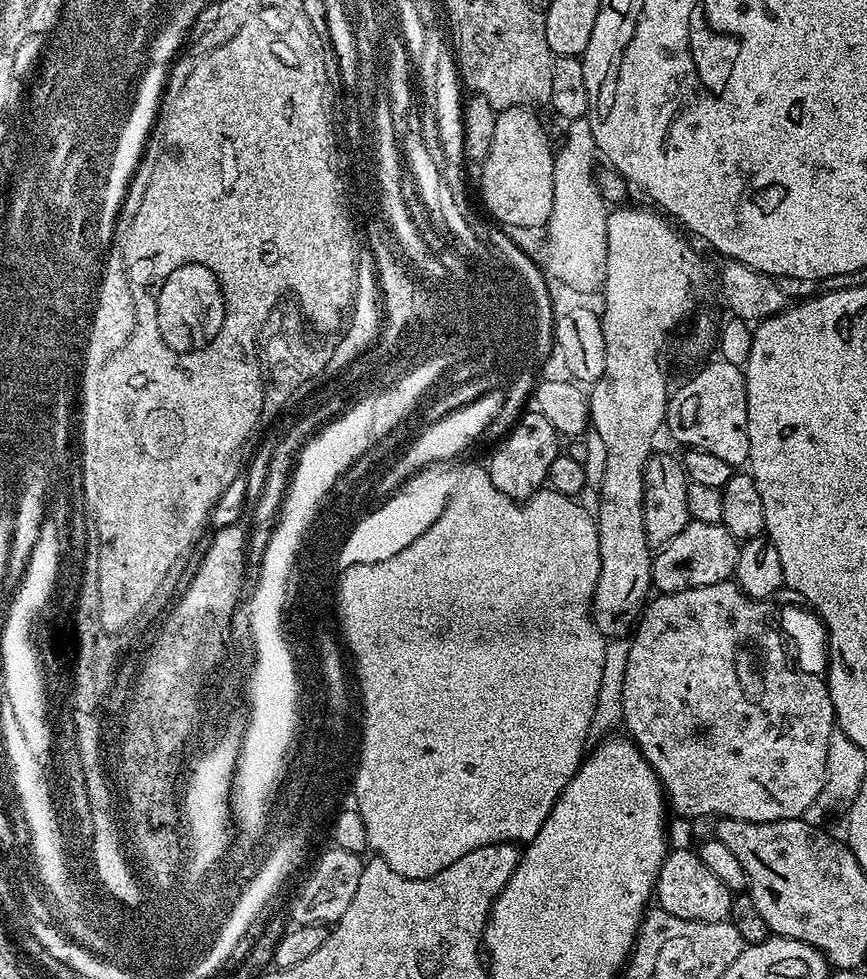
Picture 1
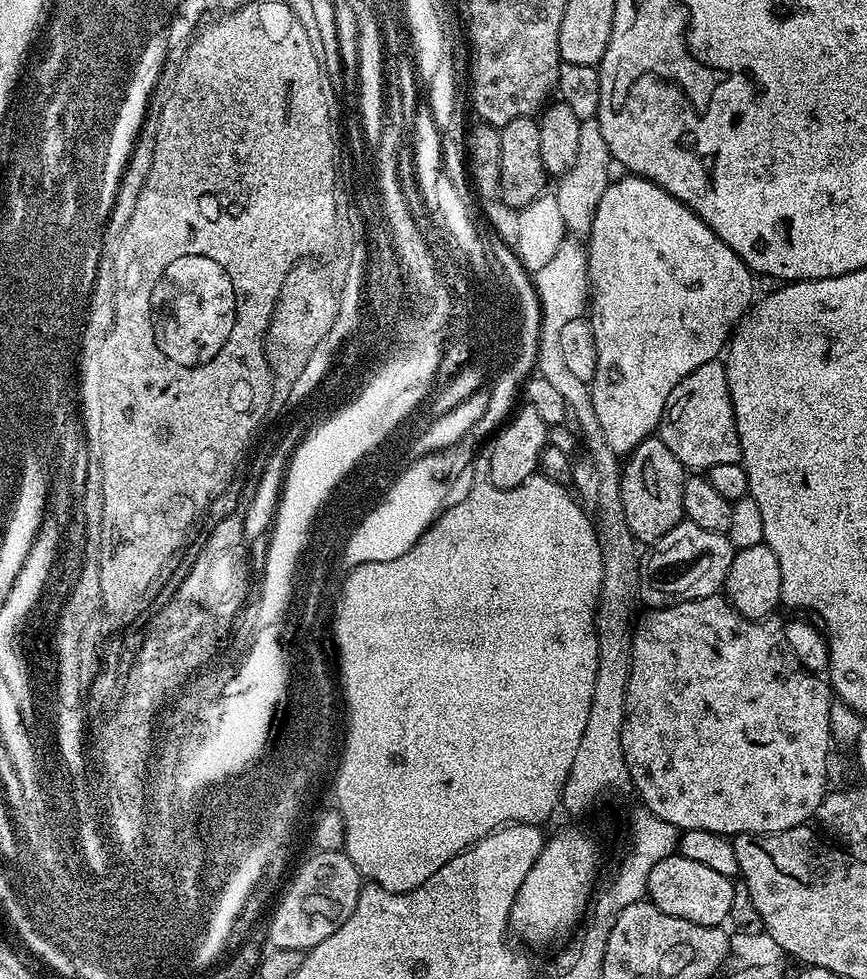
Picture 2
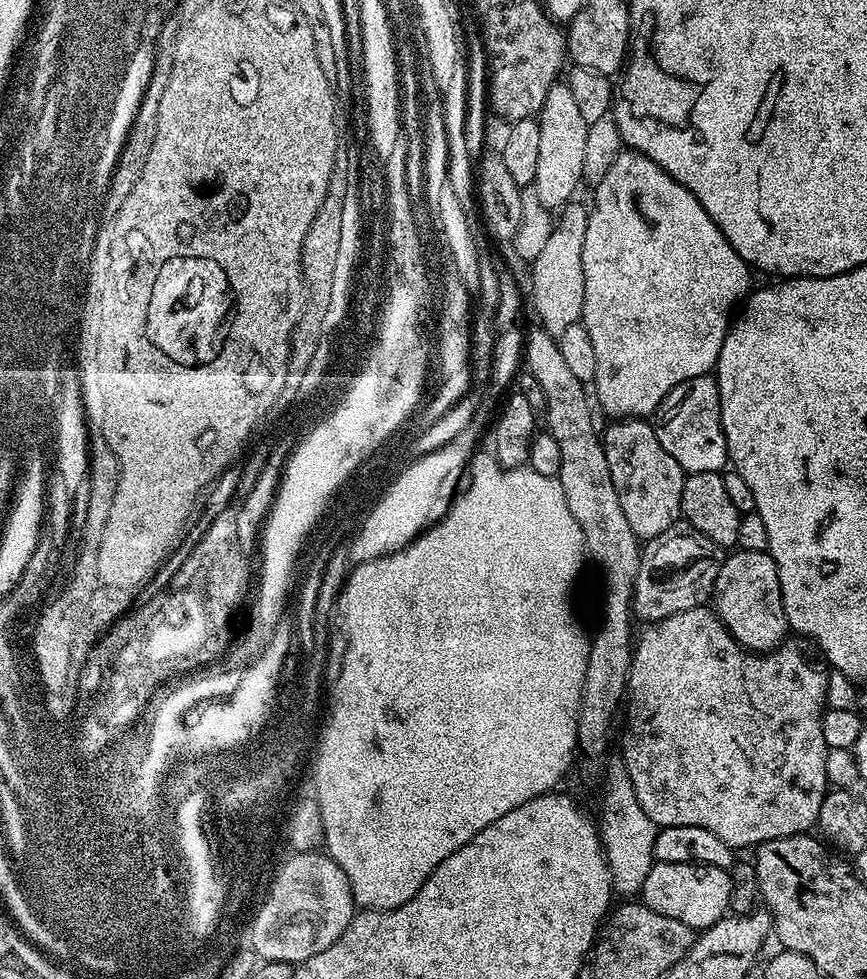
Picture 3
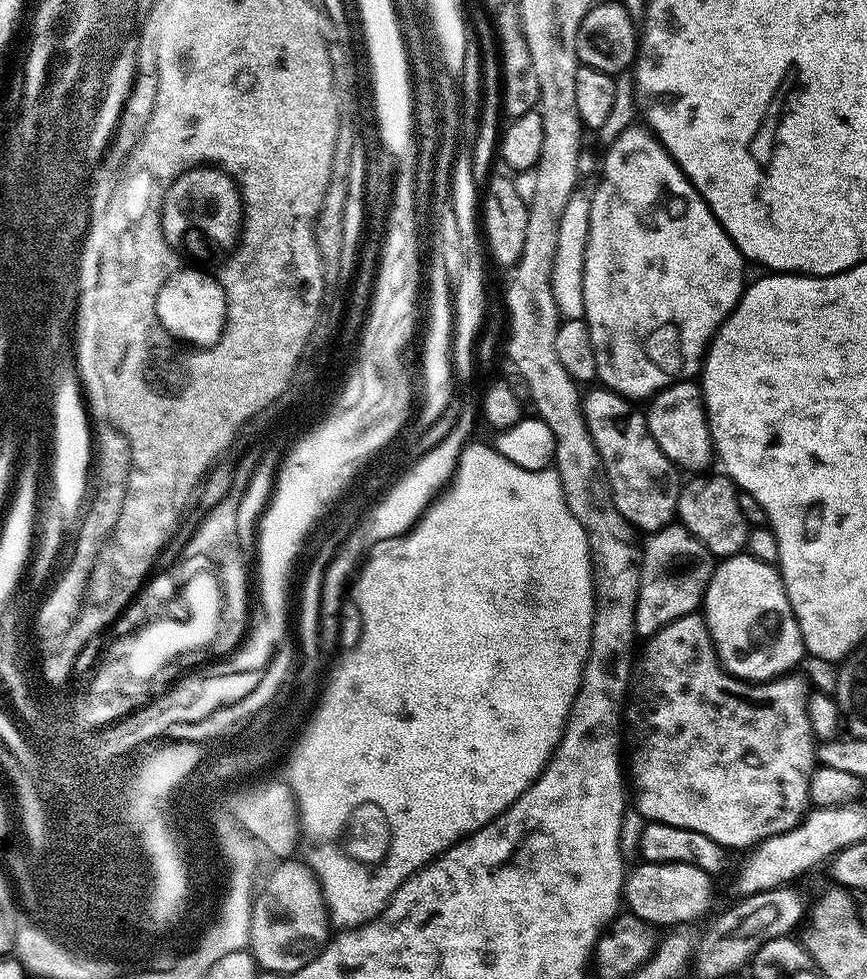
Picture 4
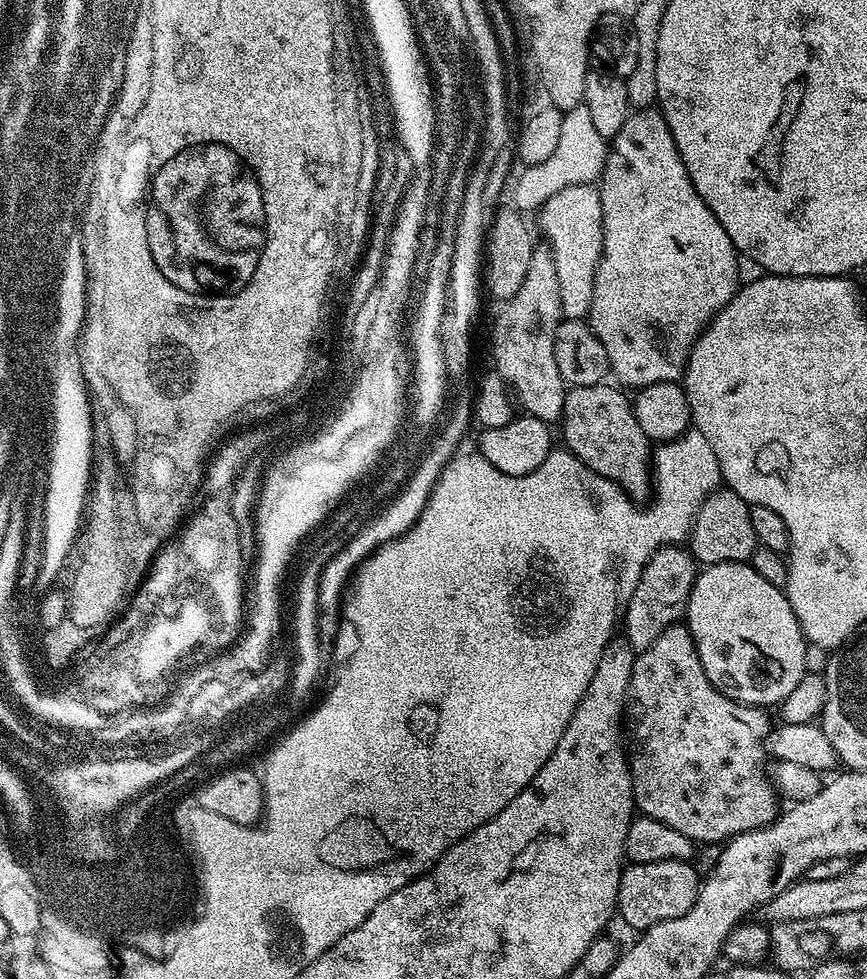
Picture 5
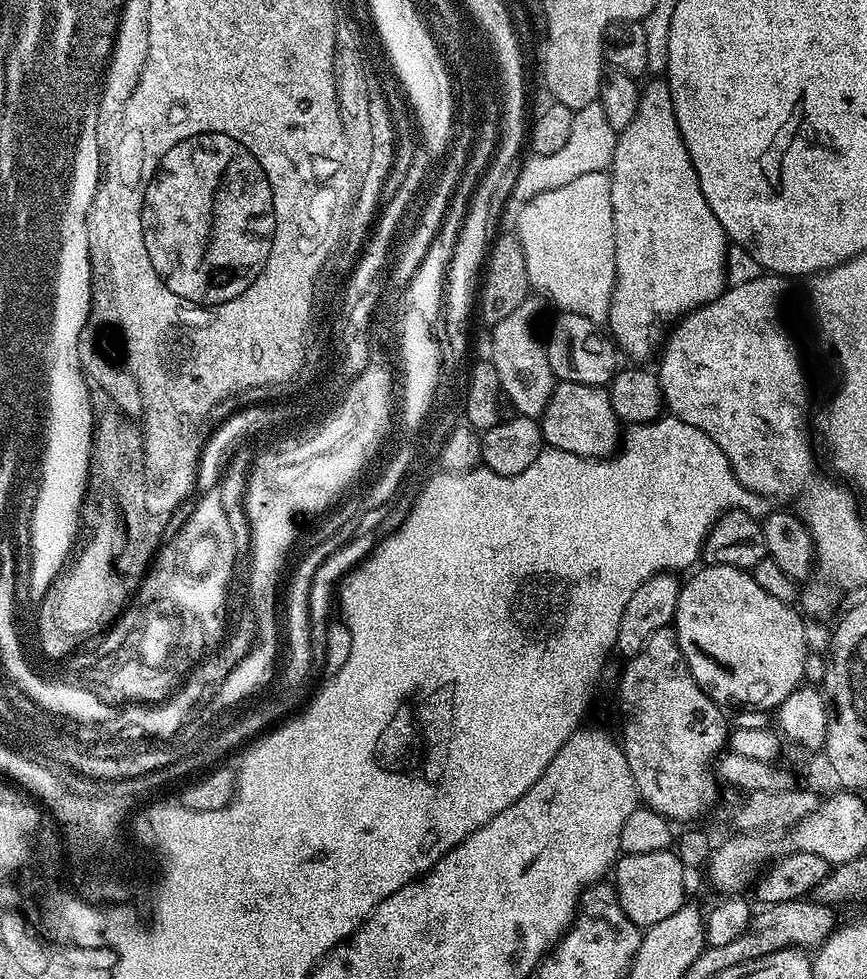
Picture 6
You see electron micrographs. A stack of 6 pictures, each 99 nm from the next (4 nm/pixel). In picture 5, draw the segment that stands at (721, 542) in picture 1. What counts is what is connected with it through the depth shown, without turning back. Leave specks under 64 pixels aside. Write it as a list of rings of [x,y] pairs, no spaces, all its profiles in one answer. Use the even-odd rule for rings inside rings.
[[[684,546],[660,548],[642,565],[635,581],[636,589],[629,600],[627,597],[626,607],[622,612],[622,636],[633,652],[639,654],[654,646],[658,634],[662,634],[662,630],[677,623],[687,613],[690,590],[697,575],[697,561],[691,551]]]

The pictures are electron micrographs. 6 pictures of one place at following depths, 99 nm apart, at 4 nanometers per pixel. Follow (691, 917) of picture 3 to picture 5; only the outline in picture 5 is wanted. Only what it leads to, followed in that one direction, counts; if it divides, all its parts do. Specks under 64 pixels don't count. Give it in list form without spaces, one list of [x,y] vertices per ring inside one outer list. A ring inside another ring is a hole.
[[[667,860],[666,862],[646,862],[645,864],[629,863],[621,871],[620,885],[616,907],[630,927],[643,930],[658,922],[678,918],[694,906],[700,893],[701,873],[692,869],[693,865],[686,860]]]

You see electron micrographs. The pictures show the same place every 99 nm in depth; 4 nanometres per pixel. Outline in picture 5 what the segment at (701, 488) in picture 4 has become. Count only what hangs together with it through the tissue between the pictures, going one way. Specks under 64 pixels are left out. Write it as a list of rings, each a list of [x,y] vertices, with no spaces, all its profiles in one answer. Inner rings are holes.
[[[721,486],[709,494],[692,519],[690,551],[693,557],[704,566],[726,562],[739,564],[751,561],[757,546],[754,525],[750,523],[750,505],[727,486]]]

